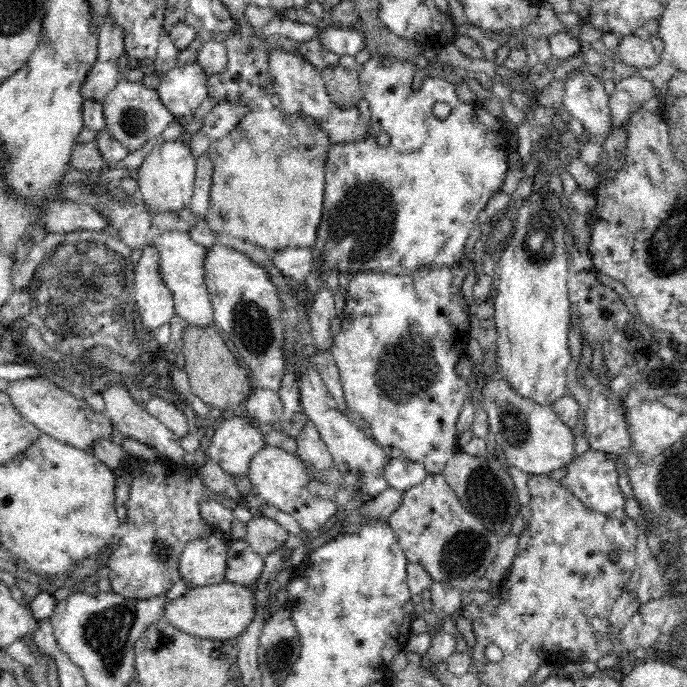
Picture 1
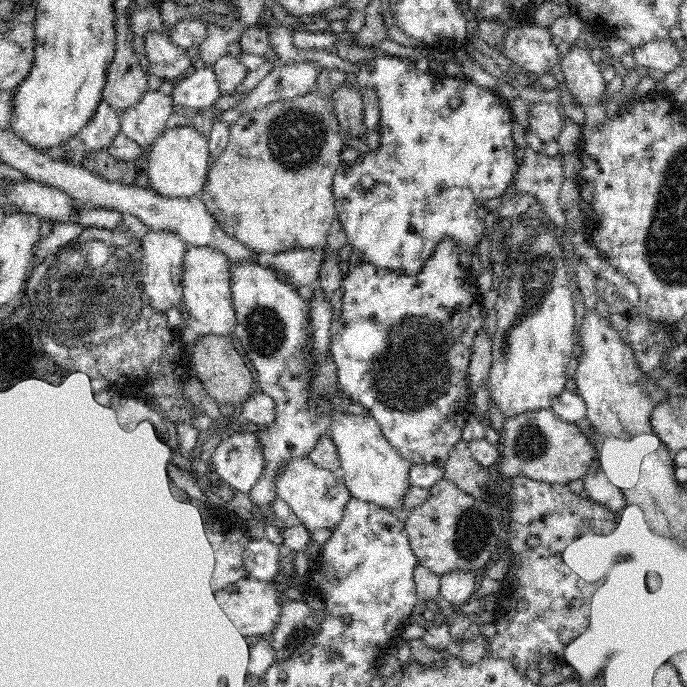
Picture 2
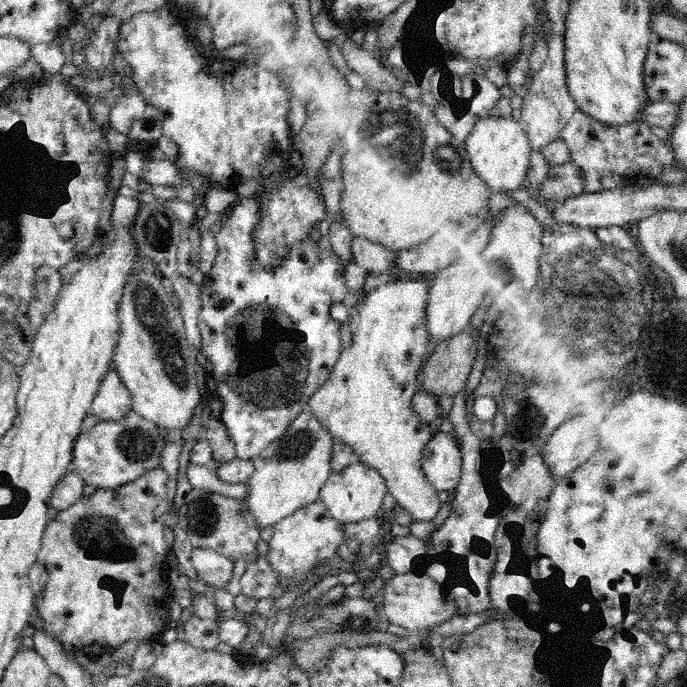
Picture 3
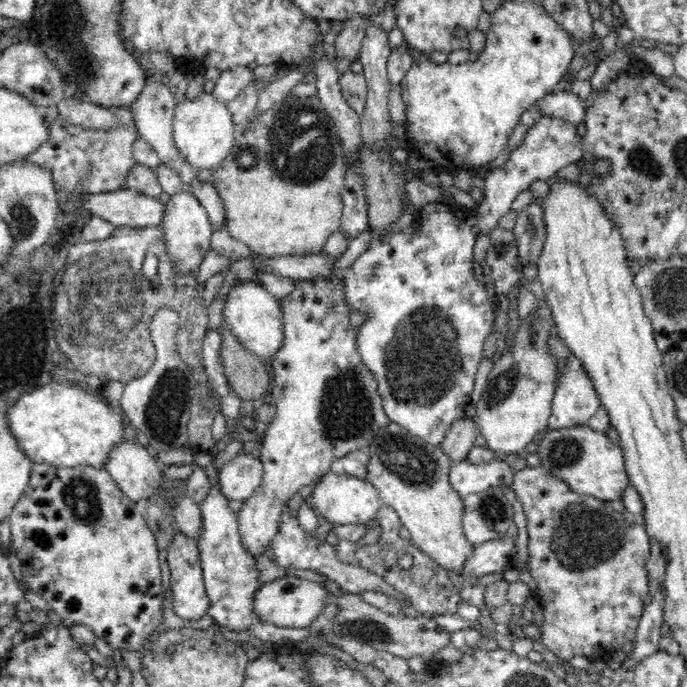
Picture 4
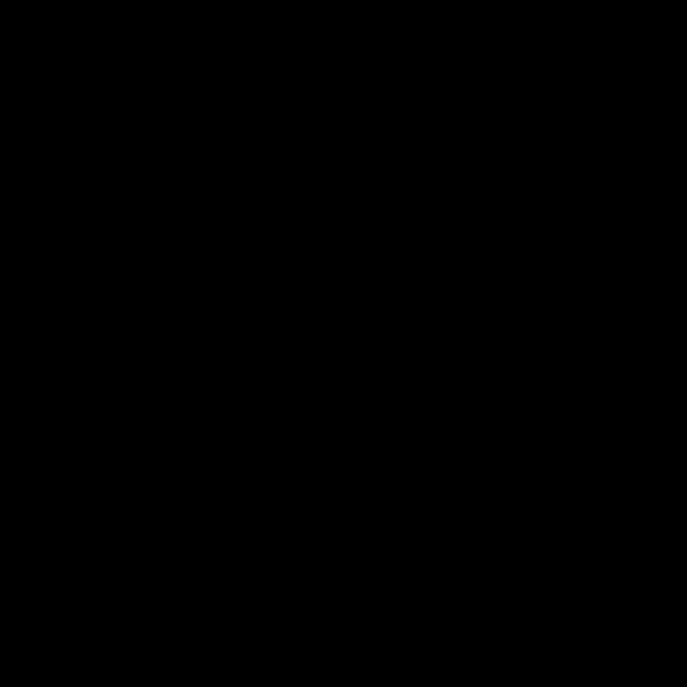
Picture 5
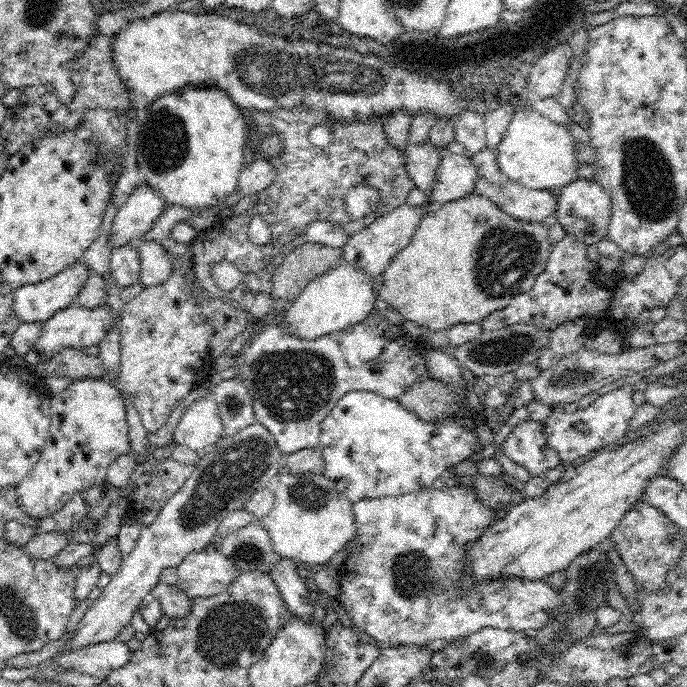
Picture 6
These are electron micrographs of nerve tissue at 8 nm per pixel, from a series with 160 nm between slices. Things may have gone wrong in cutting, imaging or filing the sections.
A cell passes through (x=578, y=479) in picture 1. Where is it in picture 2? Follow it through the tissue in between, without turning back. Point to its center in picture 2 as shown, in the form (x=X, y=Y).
(x=601, y=486)

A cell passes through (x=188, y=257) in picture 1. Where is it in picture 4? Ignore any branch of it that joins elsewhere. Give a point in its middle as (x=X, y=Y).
(x=256, y=318)

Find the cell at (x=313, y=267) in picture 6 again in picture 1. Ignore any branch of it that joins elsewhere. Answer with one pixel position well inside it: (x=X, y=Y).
(x=214, y=374)

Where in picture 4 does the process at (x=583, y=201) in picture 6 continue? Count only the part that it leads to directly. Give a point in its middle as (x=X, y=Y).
(x=232, y=81)

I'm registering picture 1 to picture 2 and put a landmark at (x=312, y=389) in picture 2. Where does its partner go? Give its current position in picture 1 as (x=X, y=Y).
(x=312, y=389)

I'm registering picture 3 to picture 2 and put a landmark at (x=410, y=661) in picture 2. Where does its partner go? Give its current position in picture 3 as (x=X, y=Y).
(x=272, y=657)

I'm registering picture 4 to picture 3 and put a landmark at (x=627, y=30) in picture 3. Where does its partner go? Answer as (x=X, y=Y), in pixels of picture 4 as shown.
(x=63, y=26)

